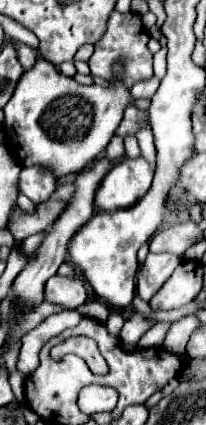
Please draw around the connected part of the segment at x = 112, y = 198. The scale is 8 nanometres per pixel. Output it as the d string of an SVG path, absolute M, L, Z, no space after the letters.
M143 157L125 159L101 181L99 189L95 191L93 209L99 213L113 213L117 209L131 207L135 201L139 201L139 197L143 197L143 193L147 193L151 181L153 167Z

